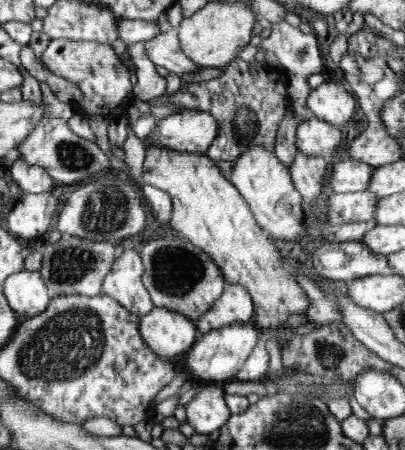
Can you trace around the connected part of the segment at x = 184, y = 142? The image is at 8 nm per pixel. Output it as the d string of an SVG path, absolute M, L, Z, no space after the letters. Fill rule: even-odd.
M181 110L156 123L155 127L144 139L144 143L151 141L157 147L173 149L173 151L179 151L181 153L185 151L187 153L206 153L211 143L213 143L213 140L215 140L217 132L219 132L219 123L209 113Z

